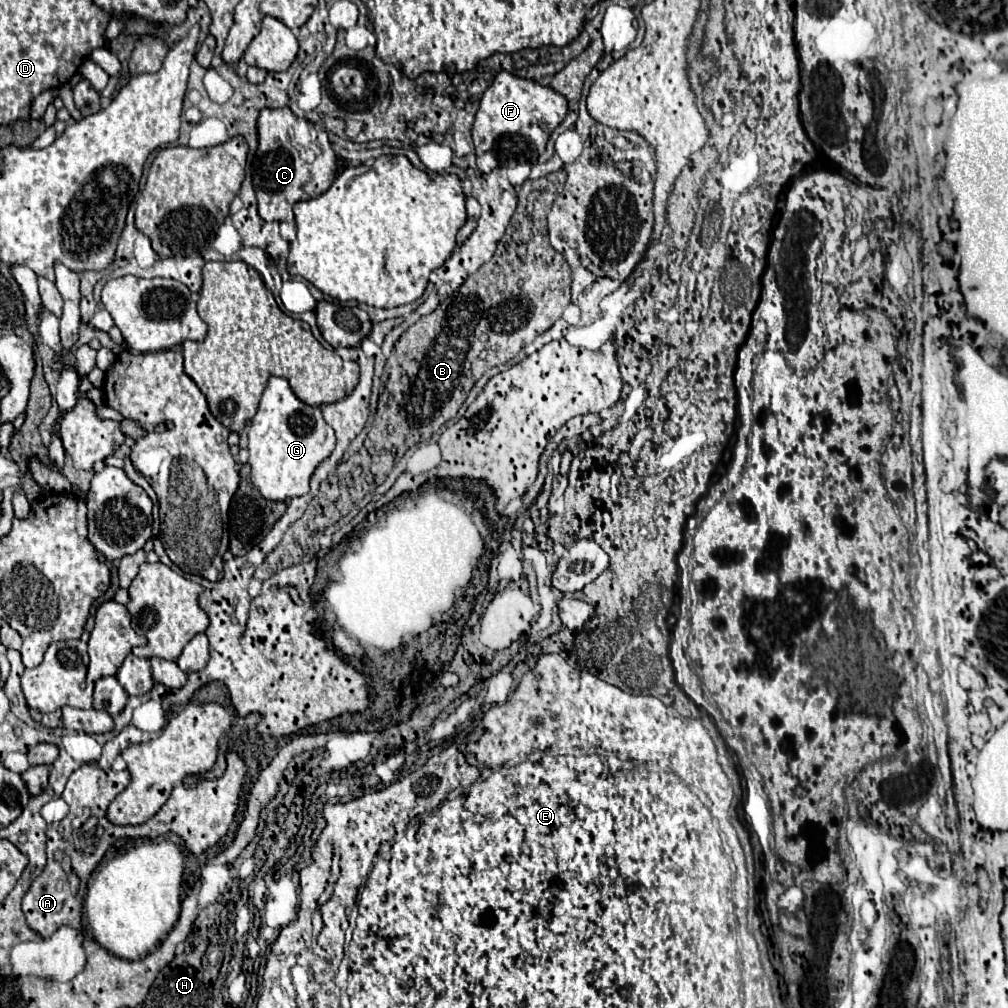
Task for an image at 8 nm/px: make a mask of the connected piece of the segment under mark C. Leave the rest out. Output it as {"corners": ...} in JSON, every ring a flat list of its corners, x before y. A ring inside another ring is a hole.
{"corners":[[289,106,283,108,263,108,257,120,259,146,253,160,253,186,259,202,259,216,267,222,291,222,293,204,321,196,337,176,337,156,331,148,325,130,317,130,307,118,299,118],[295,140,299,146,307,146,315,152,313,162,305,162,299,150,291,144]]}

